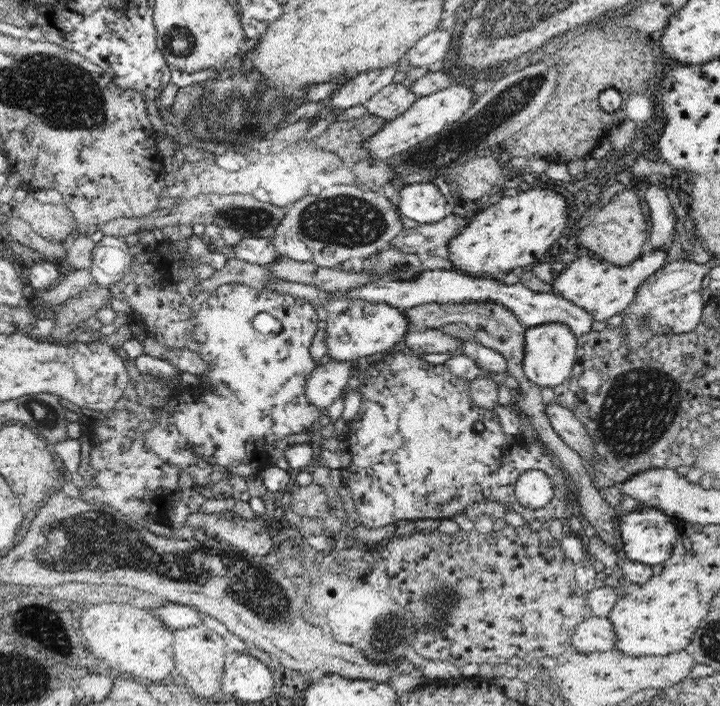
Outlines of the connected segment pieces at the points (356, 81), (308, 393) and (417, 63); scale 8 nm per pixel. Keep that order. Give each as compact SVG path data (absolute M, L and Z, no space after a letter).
M399 62L389 68L369 71L348 79L329 96L327 104L351 114L361 111L366 101L369 101L381 88L394 82L398 66Z
M320 362L306 375L305 397L316 407L327 409L346 388L348 378L357 374L360 362Z
M437 30L420 38L405 54L404 60L410 67L428 68L440 60L447 59L452 31Z

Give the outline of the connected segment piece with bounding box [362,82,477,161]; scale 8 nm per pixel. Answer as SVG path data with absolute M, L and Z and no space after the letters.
M453 82L444 90L434 94L418 97L403 113L386 121L366 142L362 149L368 153L369 159L386 161L403 154L413 147L422 145L432 136L439 134L471 108L477 96L472 94L472 87L465 82Z

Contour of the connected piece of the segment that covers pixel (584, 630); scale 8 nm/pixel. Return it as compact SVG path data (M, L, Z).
M592 614L580 622L569 638L569 644L579 653L604 652L612 648L612 626L606 616Z

